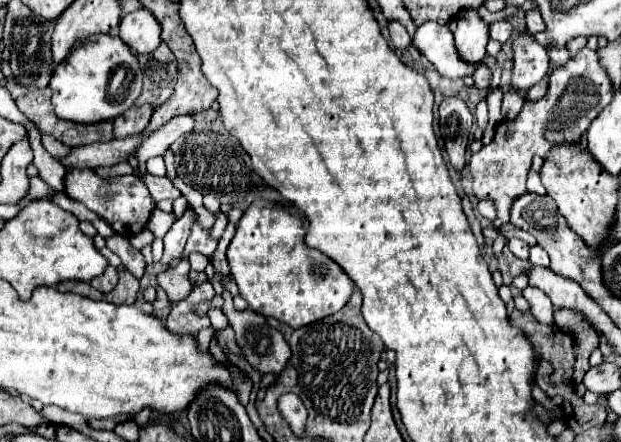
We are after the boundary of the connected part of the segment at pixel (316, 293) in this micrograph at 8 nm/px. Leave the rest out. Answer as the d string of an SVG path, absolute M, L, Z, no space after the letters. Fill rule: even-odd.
M256 200L239 219L237 233L227 247L227 261L241 297L255 313L275 317L291 329L337 313L355 287L333 259L307 247L303 237L305 227L299 217L282 206L276 209L265 200Z

